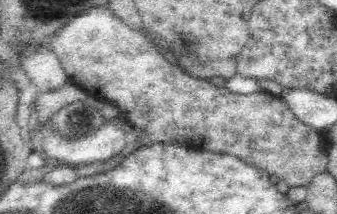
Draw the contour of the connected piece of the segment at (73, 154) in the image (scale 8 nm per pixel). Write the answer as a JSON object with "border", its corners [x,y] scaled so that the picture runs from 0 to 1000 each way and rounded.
{"border":[[[347,551],[350,575],[315,570],[315,579],[279,626],[252,626],[234,650],[178,650],[166,631],[154,631],[145,617],[145,589],[122,598],[122,612],[107,607],[107,626],[98,636],[98,706],[139,715],[148,734],[187,748],[196,766],[220,766],[220,776],[237,776],[243,766],[261,766],[261,776],[279,776],[279,766],[297,766],[300,757],[318,757],[320,776],[335,776],[332,748],[350,738],[350,720],[362,710],[380,668],[368,640],[368,612],[356,598],[356,570],[365,556]]]}

